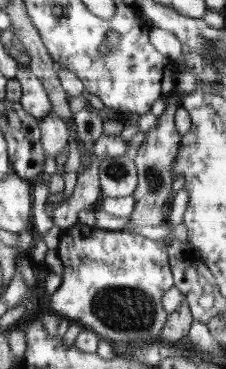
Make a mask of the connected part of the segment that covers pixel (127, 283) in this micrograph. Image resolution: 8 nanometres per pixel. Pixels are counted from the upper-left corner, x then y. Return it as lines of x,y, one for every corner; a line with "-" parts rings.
75,222
64,229
56,249
64,266
64,274
59,288
51,296
50,312
71,322
78,322
103,339
127,345
157,341
168,319
163,306
164,293
175,284
175,275
168,260
171,248
161,240
156,241
133,232
102,230

